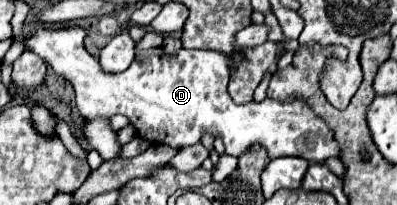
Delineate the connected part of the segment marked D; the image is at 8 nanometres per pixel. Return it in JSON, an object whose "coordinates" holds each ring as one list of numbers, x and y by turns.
{"coordinates":[[79,27,39,29,23,43,25,49,37,53,57,75,73,85,77,109,89,121,109,119,121,113,141,139,173,149,201,143,201,135,209,133,221,137,227,155,233,157,239,157,257,143,267,149,271,159,295,155,315,163,339,155,339,145,333,141,331,129,301,101,279,103,267,97,261,103,233,103,227,93,227,83,231,71,245,61,241,53,225,55,209,49,181,49,177,55,167,55,163,47,157,47,137,53,131,67,115,75,105,73,99,61,85,51,83,33]]}

